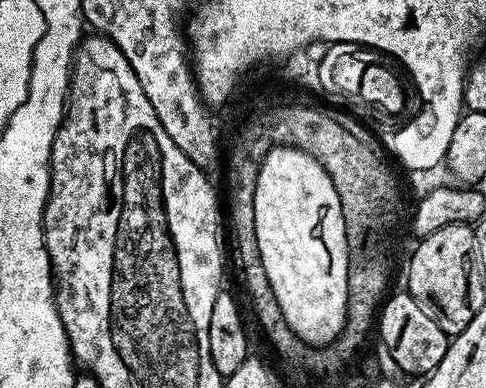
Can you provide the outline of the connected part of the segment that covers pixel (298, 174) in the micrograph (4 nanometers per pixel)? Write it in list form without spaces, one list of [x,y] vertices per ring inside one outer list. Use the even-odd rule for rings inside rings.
[[[296,146],[273,147],[259,167],[256,180],[257,246],[284,321],[307,345],[334,345],[346,322],[349,254],[341,201],[328,169],[311,152]]]

